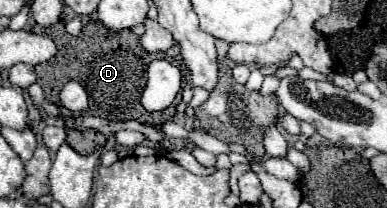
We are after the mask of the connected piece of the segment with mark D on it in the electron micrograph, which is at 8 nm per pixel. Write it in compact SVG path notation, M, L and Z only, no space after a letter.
M59 22L51 26L47 32L39 24L33 28L35 34L47 34L57 42L57 58L35 66L37 84L45 90L47 100L59 102L61 86L69 80L81 82L89 88L89 114L101 116L107 120L139 120L149 126L159 126L175 114L175 108L167 108L165 112L151 114L141 106L141 92L145 88L145 70L151 60L163 58L163 54L149 54L141 48L139 36L131 34L131 30L111 32L101 22L87 22L83 34L79 38L67 34L65 26Z

